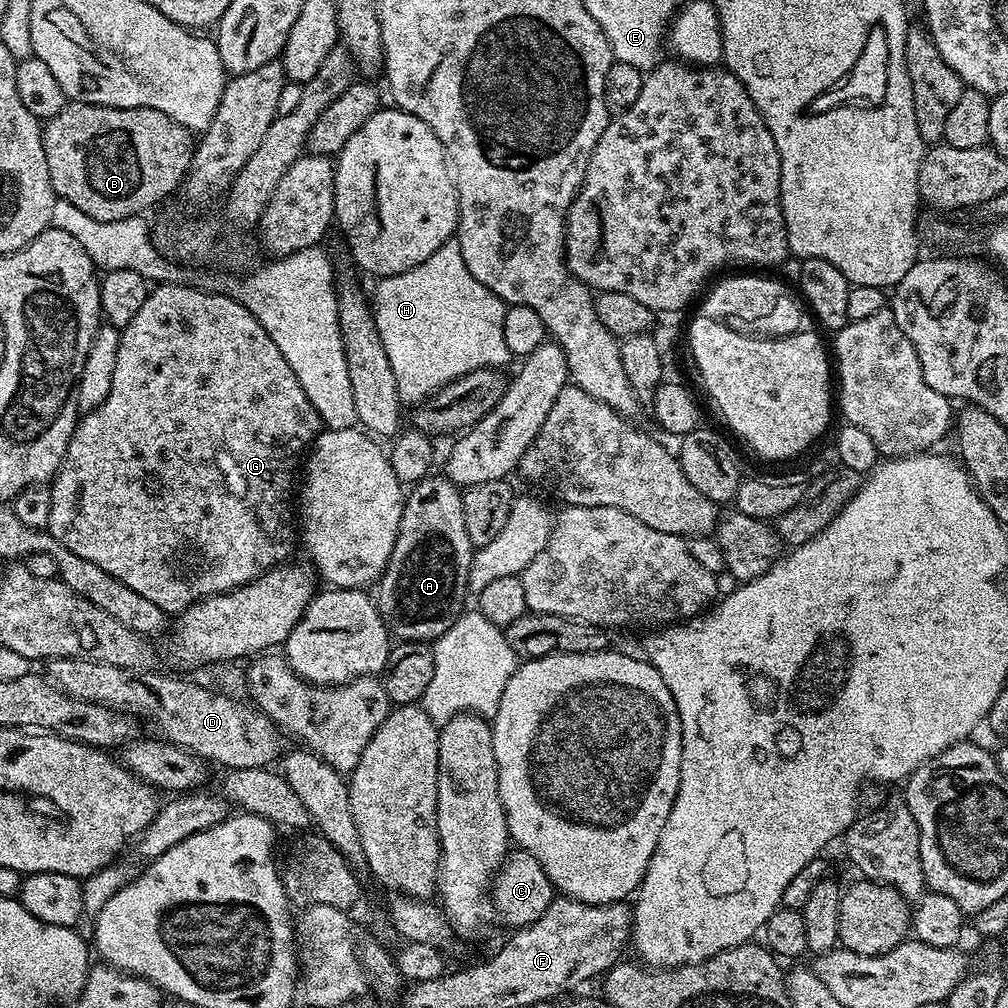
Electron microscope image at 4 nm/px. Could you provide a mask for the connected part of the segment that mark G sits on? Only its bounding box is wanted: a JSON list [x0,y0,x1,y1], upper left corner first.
[47,284,321,613]

